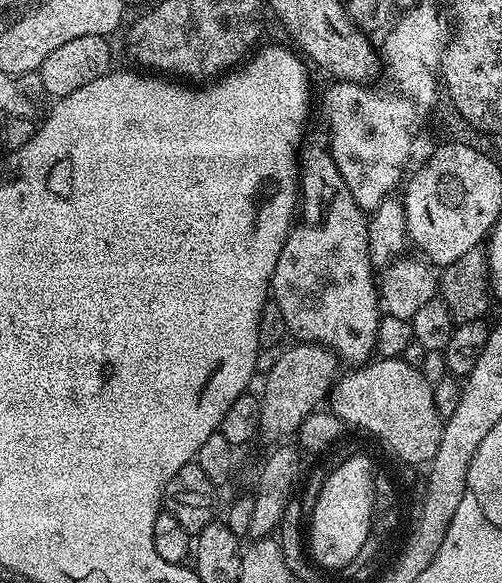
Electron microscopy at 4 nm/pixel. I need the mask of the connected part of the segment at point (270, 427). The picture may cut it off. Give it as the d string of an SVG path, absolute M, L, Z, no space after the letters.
M294 343L294 346L283 348L276 367L264 376L262 393L260 392L260 433L264 438L278 443L289 435L297 434L300 423L308 419L310 413L319 408L322 400L331 396L339 376L340 358L325 345L313 343Z

